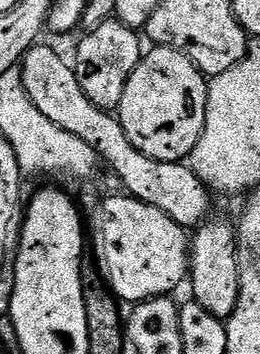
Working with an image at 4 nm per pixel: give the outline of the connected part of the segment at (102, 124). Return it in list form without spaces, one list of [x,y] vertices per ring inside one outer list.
[[[38,44],[25,53],[21,66],[23,88],[27,88],[27,96],[31,96],[31,104],[51,120],[51,124],[59,124],[63,132],[71,132],[71,136],[79,136],[83,144],[91,144],[95,148],[98,159],[103,160],[113,169],[113,174],[122,182],[124,193],[130,198],[137,198],[143,204],[151,204],[151,208],[159,208],[159,212],[167,212],[175,224],[186,228],[196,228],[210,217],[209,197],[211,191],[195,176],[195,172],[184,161],[164,162],[155,160],[127,140],[127,132],[123,132],[120,121],[110,111],[100,110],[83,92],[77,79],[76,69],[69,66],[49,46]]]

